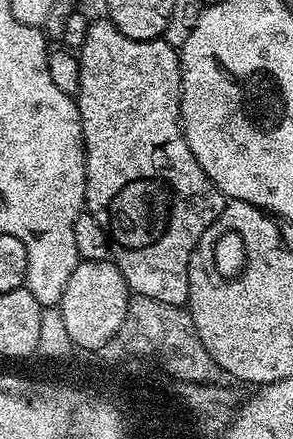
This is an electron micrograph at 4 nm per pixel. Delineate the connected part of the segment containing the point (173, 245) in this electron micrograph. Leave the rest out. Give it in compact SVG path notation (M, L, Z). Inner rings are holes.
M108 18L90 20L90 25L86 31L86 37L82 43L80 51L77 53L78 65L80 66L80 90L76 97L78 105L78 113L80 114L80 122L82 123L82 141L86 147L86 203L84 205L85 211L92 214L92 218L96 218L96 222L100 222L100 226L104 226L104 230L110 239L110 256L114 261L114 265L120 270L120 274L124 274L126 284L130 288L131 293L136 296L143 296L144 298L156 298L156 302L168 302L168 306L183 307L190 299L190 279L188 278L188 270L190 269L190 259L194 253L194 248L200 242L200 238L204 234L204 230L208 230L212 226L212 222L216 218L220 218L220 214L227 204L227 197L222 195L222 191L214 185L214 182L208 178L208 174L204 174L204 170L200 170L200 162L196 162L196 158L192 154L192 150L186 141L186 135L182 133L182 57L179 49L168 46L168 42L164 39L157 40L133 40L124 34L118 32L118 28Z

